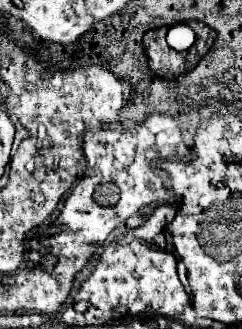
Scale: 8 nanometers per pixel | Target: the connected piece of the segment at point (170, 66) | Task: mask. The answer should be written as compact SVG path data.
M193 22L193 30L197 34L195 44L187 52L177 52L169 48L165 42L165 28L149 30L143 38L147 56L149 56L149 68L159 78L177 78L179 74L193 70L197 62L207 54L215 40L215 30L211 30L203 22Z

